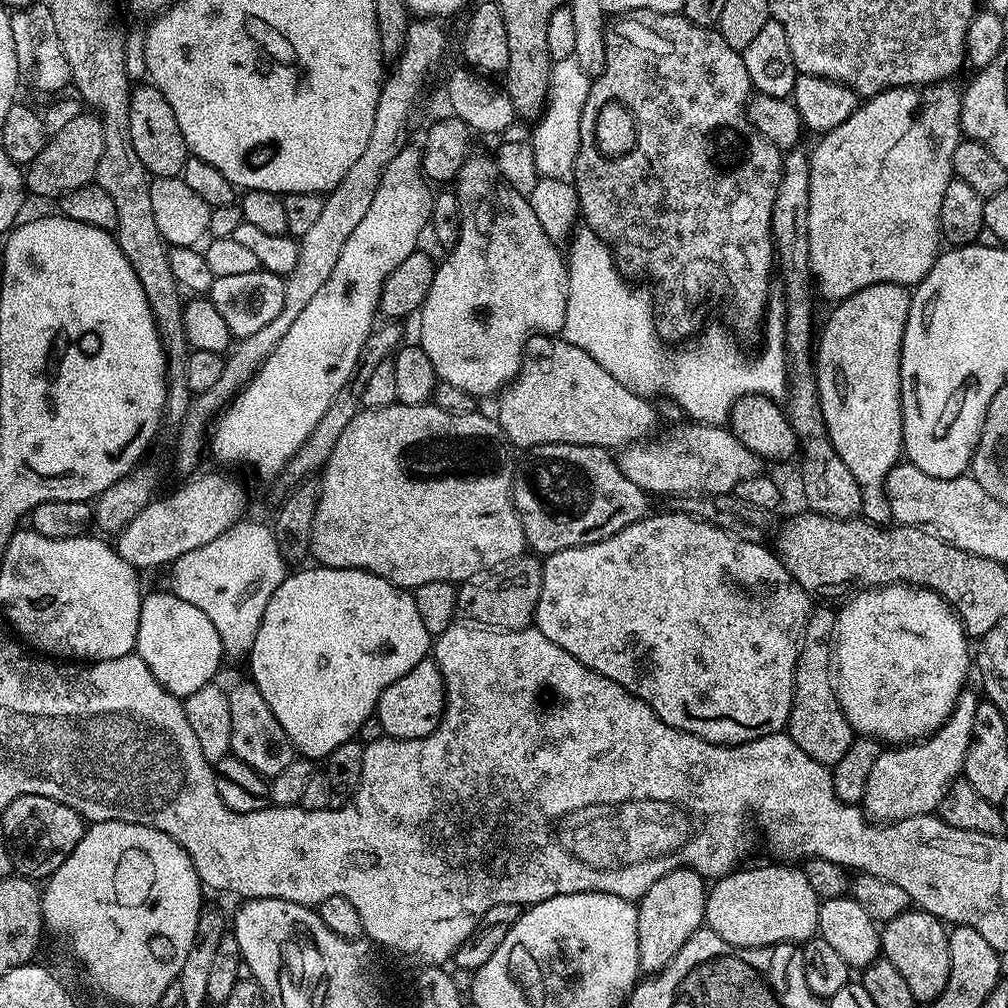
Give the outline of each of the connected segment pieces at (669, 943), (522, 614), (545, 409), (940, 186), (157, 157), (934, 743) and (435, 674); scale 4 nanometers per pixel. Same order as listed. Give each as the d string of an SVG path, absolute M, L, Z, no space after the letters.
M685 866L667 872L638 901L638 958L640 971L655 974L682 950L684 943L704 924L706 880L695 867Z
M525 554L499 570L487 574L479 572L463 581L456 590L456 615L473 626L517 632L519 628L527 628L533 623L541 590L541 561L535 555Z
M531 336L526 345L524 363L519 376L504 389L500 400L498 423L509 444L531 450L543 444L589 444L609 450L623 450L630 444L649 439L656 428L656 408L651 399L634 394L614 374L606 374L594 358L578 350L563 338Z
M933 82L925 84L919 88L916 86L905 86L902 88L887 88L885 92L879 92L876 96L867 97L861 103L859 108L854 110L854 114L850 114L850 118L846 118L846 122L842 122L842 126L838 126L834 130L823 133L819 137L820 140L816 144L816 149L811 149L810 159L810 234L808 235L808 267L811 275L816 275L816 284L820 287L820 292L824 296L829 296L832 302L844 300L850 294L854 294L858 290L862 290L866 286L874 286L875 284L902 284L905 286L915 286L920 283L920 279L929 272L934 266L937 256L942 251L942 233L940 231L940 211L942 210L942 197L946 194L946 186L950 186L950 182L954 179L952 171L952 163L954 162L954 150L960 145L962 133L960 131L960 102L962 99L961 89L955 88L949 82Z
M145 82L141 88L131 89L128 98L128 121L130 142L134 142L134 150L138 158L142 158L142 166L146 166L149 177L179 177L190 153L182 138L182 130L178 130L178 118L174 118L174 110L170 110L170 102L166 102L166 98L162 98L162 94L151 83Z
M971 690L961 692L956 699L956 708L948 715L948 721L932 735L881 751L878 762L874 762L874 770L870 770L862 801L863 811L869 817L880 822L891 822L911 816L927 816L941 807L944 797L961 779L964 771L976 725L976 713L982 707L981 697L977 696Z
M435 659L418 662L418 666L410 670L410 674L402 674L398 682L386 686L374 714L382 724L385 737L417 740L434 734L444 717L444 679Z

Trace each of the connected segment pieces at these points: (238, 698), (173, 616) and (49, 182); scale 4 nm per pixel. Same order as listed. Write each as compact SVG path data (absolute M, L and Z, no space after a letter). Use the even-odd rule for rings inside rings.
M236 684L228 692L230 702L230 753L238 757L246 766L254 769L259 776L271 778L282 774L294 758L294 749L286 730L274 718L274 710L266 706L266 700L255 684Z
M150 596L141 599L138 638L134 649L135 655L141 656L150 666L154 678L163 684L173 696L185 697L202 690L202 686L217 679L216 671L220 668L220 634L214 628L214 622L190 602L168 596Z
M82 110L62 130L47 137L43 150L26 168L26 188L31 195L44 196L49 202L93 183L98 170L98 158L102 158L104 123L92 110Z

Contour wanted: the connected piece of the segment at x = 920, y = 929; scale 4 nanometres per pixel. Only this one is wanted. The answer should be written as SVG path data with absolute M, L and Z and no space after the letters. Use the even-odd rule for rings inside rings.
M923 910L898 914L880 928L880 950L883 959L894 962L902 978L910 985L910 994L918 1002L936 1000L950 978L949 929L945 921Z

